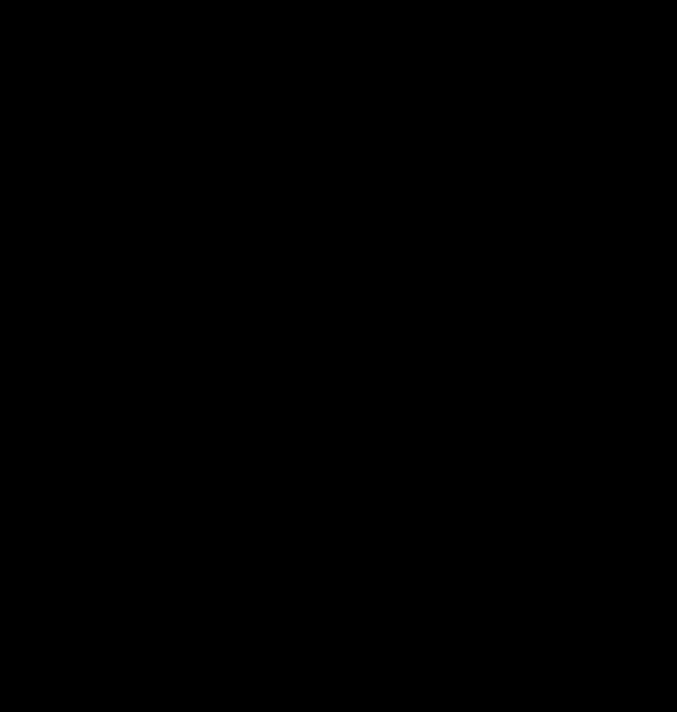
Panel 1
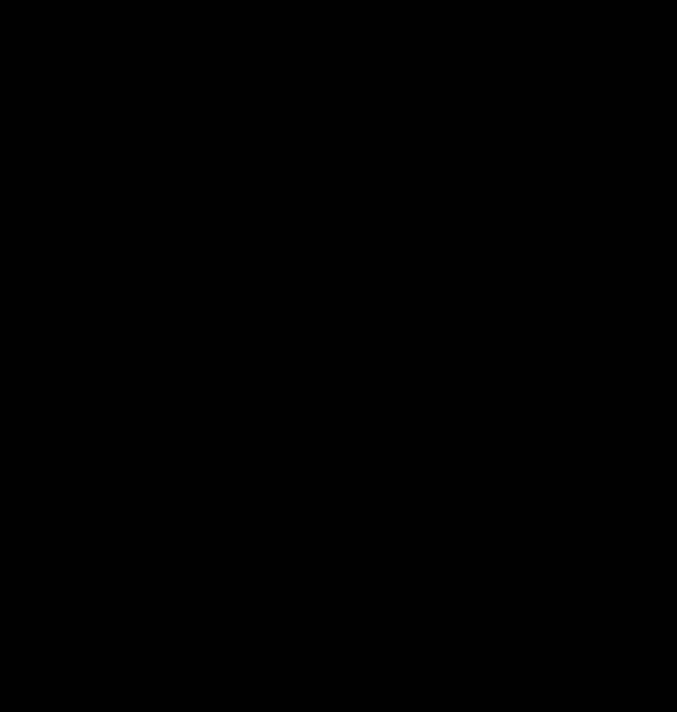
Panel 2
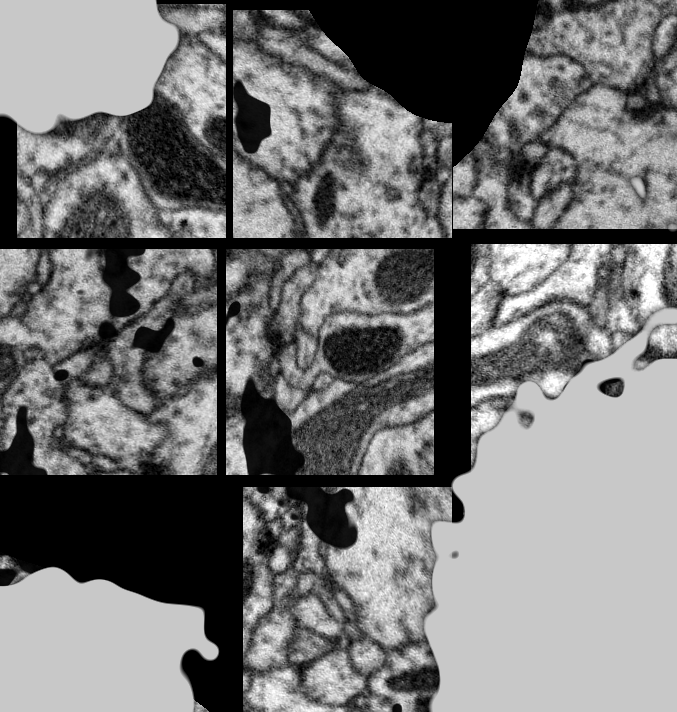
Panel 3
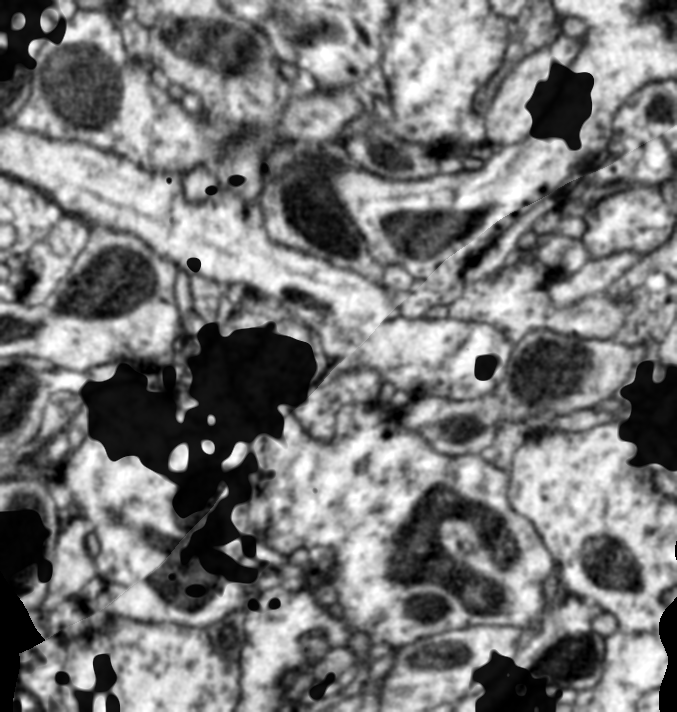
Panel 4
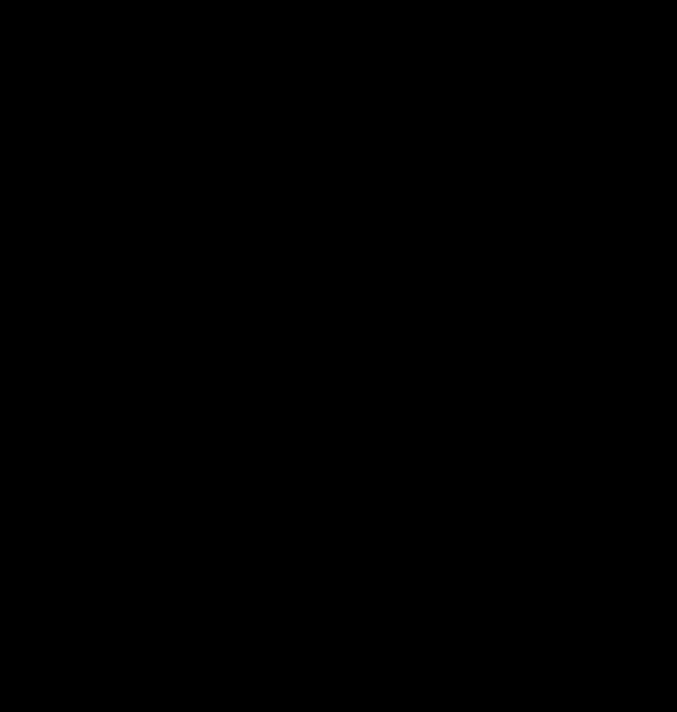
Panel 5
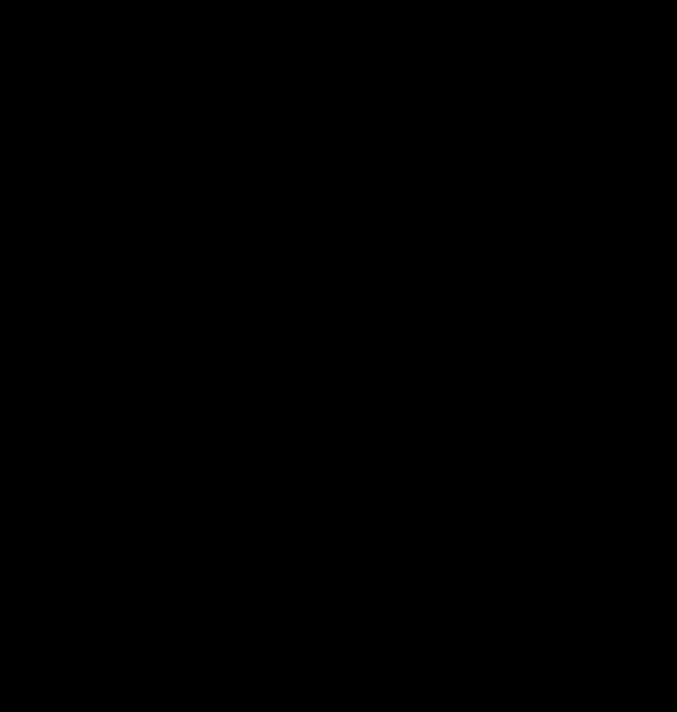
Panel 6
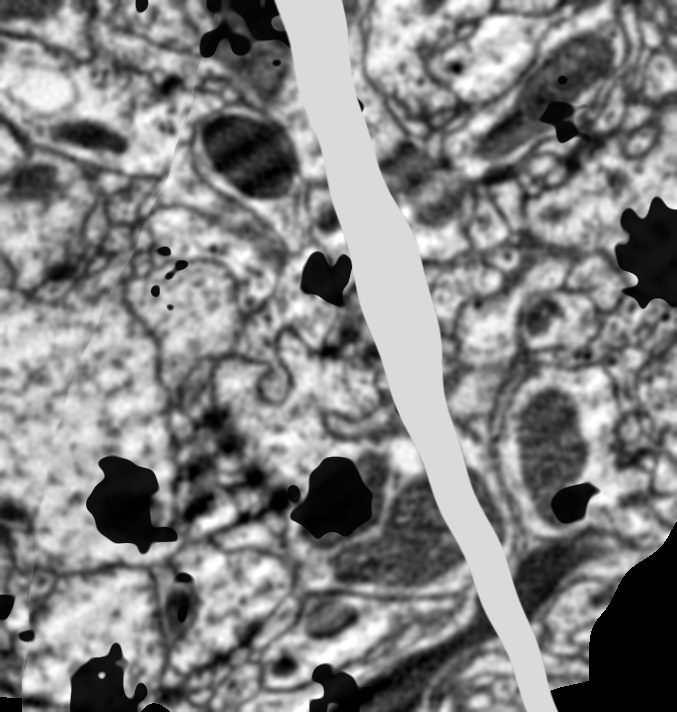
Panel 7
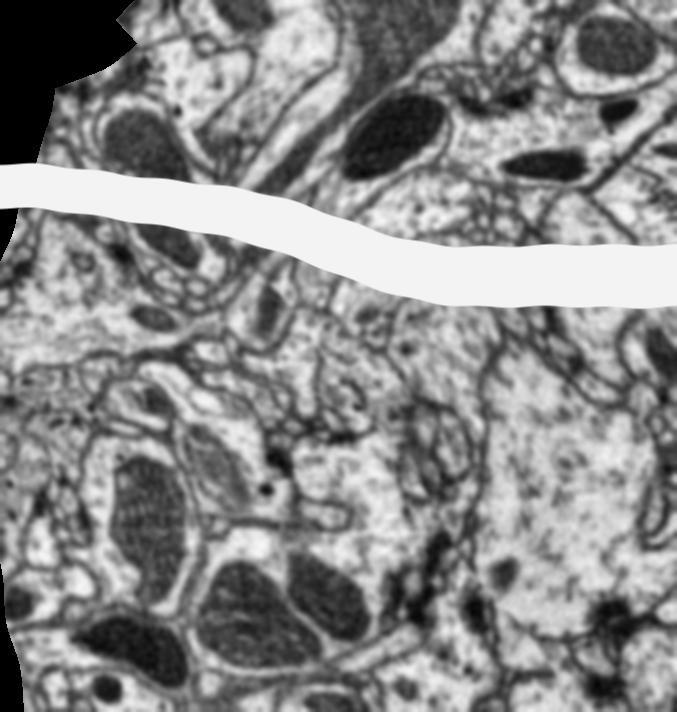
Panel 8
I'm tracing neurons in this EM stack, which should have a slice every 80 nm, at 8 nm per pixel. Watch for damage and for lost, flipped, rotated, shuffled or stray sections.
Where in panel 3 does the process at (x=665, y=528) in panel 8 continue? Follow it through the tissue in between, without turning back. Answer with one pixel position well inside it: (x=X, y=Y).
(x=555, y=167)

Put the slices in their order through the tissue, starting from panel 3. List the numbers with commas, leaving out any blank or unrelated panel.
3, 8, 7, 4

